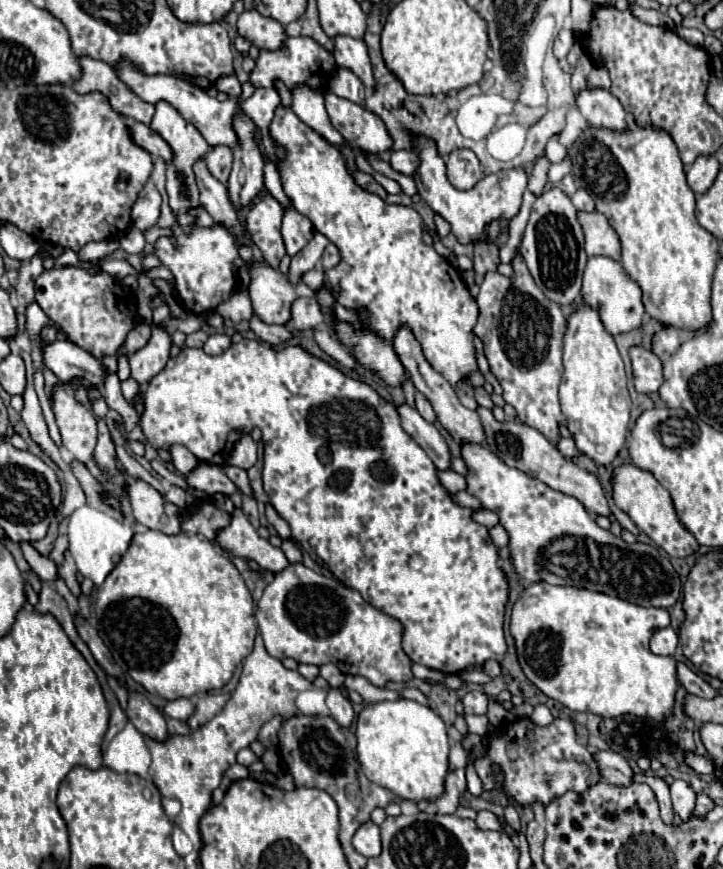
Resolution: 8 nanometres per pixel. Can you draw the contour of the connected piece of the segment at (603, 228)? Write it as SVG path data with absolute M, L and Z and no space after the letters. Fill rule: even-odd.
M594 211L594 213L578 213L578 219L586 235L586 255L588 257L600 255L620 261L620 239L616 231L608 225L606 217Z

